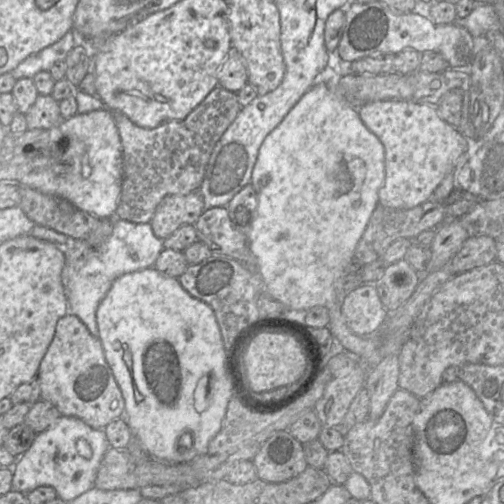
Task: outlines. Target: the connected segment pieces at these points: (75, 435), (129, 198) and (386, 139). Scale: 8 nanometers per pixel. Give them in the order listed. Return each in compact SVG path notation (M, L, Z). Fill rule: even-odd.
M61 416L51 427L36 435L30 448L13 466L12 490L28 494L41 486L52 486L58 497L69 502L94 487L97 472L110 448L104 430L97 430L75 417Z
M217 85L183 120L172 120L156 128L142 128L120 111L113 111L123 148L123 180L116 219L150 223L166 195L187 195L198 191L210 155L241 105L237 93Z
M380 100L358 110L365 126L382 142L385 150L385 179L379 189L378 204L392 209L411 209L432 198L434 190L448 173L460 169L471 155L471 146L462 132L445 122L436 106L410 100Z

